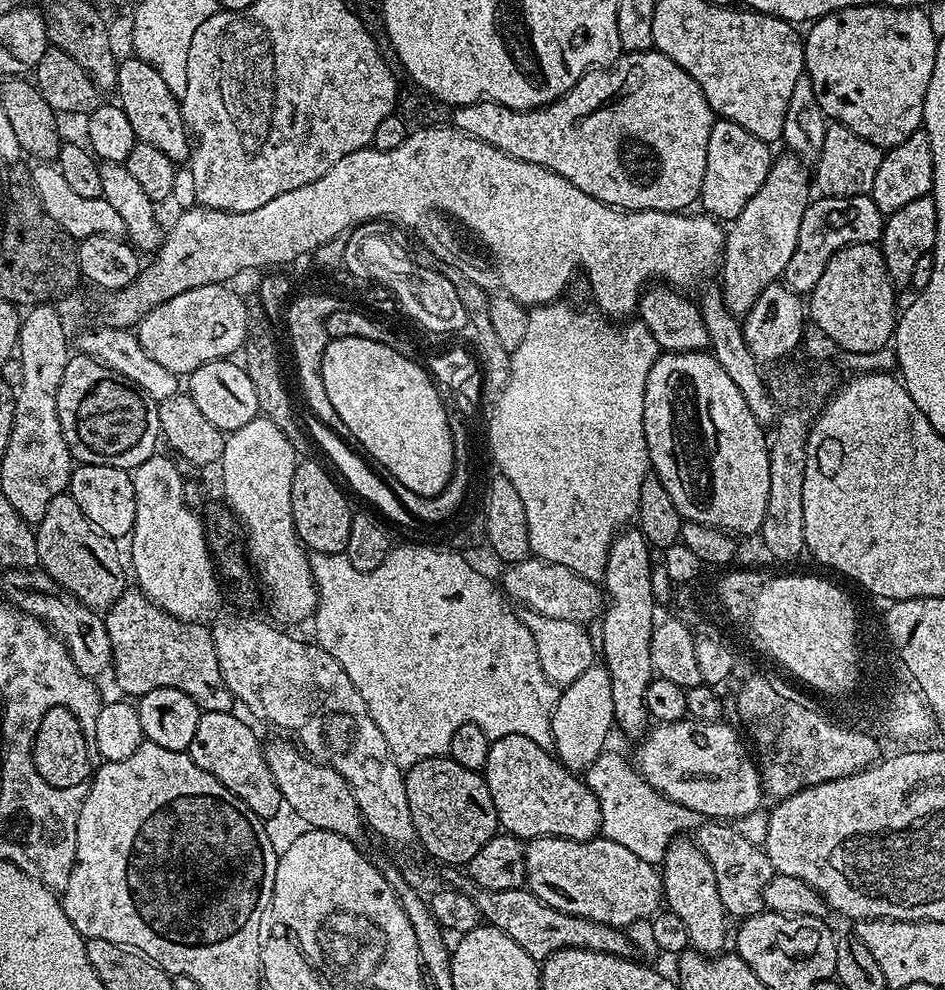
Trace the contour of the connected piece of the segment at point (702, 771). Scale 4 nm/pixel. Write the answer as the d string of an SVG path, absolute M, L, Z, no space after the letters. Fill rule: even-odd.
M685 718L676 724L656 724L637 743L641 744L636 748L635 769L650 787L663 793L673 805L704 816L700 818L735 822L757 811L762 797L760 774L741 733L724 723Z

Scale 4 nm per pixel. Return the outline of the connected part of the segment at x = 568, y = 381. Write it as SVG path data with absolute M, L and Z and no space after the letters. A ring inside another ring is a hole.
M553 302L533 307L528 313L526 334L522 342L510 353L508 361L508 381L506 386L495 397L496 409L488 420L488 448L496 459L499 475L505 476L518 490L518 498L522 498L522 506L526 506L526 526L530 530L531 555L541 560L549 560L551 564L566 566L574 570L582 578L599 581L604 575L604 567L608 561L608 551L621 531L627 529L638 516L638 498L642 494L642 482L650 475L648 463L648 447L646 446L646 430L644 429L644 395L646 380L650 378L650 368L662 354L658 342L654 342L654 334L639 322L613 322L599 311L579 312L565 302Z

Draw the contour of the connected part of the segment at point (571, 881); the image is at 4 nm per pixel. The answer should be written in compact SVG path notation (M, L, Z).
M540 836L536 840L527 841L524 844L524 874L528 891L536 895L543 904L571 916L590 918L594 922L625 930L634 922L655 916L661 911L664 899L661 869L605 838L563 840L560 836Z

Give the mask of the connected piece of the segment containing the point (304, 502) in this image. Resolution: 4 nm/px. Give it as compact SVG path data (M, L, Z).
M316 458L301 459L294 470L294 482L290 482L290 510L294 530L309 553L344 554L350 542L350 522L354 508L348 505L344 497L345 489L338 483L337 477L318 461Z

